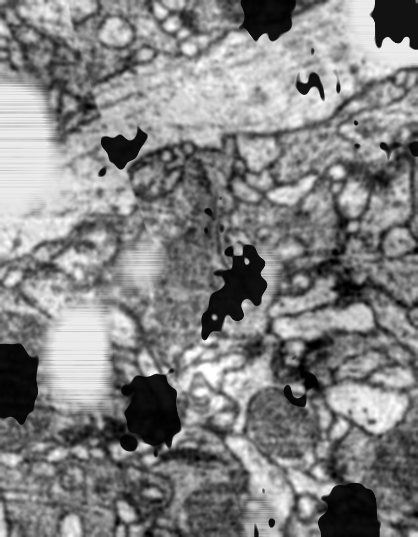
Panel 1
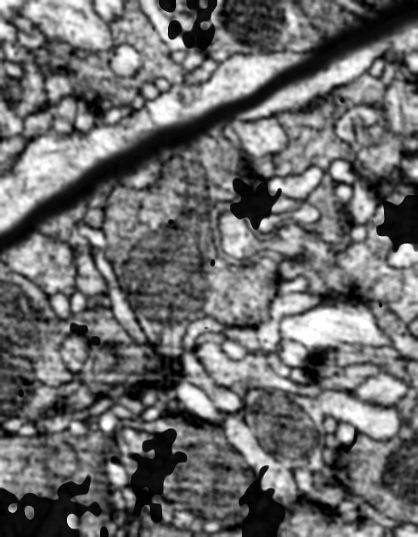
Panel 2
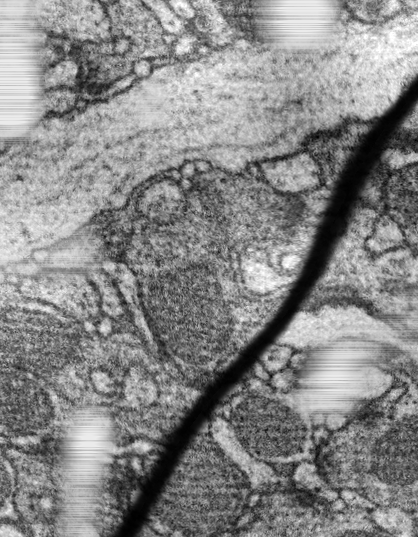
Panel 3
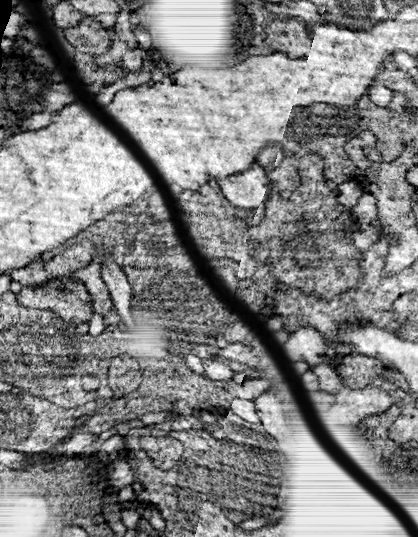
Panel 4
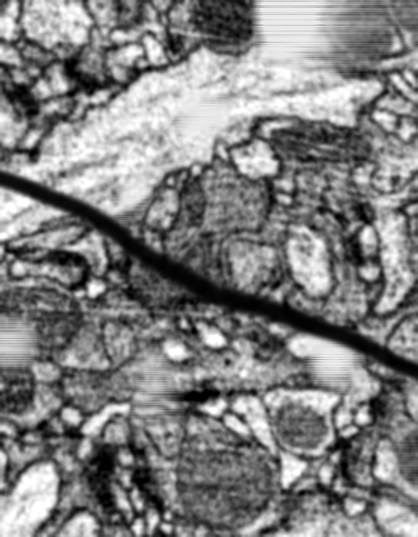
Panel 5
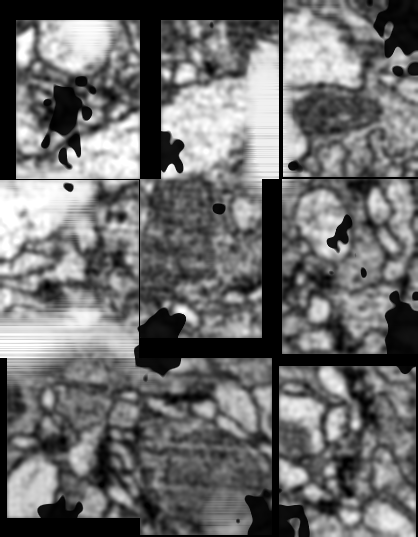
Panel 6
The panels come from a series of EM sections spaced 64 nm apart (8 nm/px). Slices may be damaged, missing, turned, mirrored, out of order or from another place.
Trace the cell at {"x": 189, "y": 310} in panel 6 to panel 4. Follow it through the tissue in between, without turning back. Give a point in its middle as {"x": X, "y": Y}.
{"x": 216, "y": 370}

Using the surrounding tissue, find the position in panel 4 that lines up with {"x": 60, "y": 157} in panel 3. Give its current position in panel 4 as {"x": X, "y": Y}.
{"x": 71, "y": 152}

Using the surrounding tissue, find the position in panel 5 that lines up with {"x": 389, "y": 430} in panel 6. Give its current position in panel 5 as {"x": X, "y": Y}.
{"x": 393, "y": 416}

